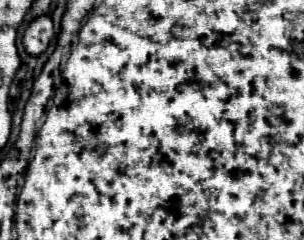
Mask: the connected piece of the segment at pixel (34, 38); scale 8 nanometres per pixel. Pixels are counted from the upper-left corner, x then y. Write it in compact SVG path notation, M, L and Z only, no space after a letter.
M39 16L35 22L29 24L29 28L25 30L23 36L23 44L25 50L31 56L39 56L45 52L45 48L49 46L49 42L53 40L55 32L53 32L53 22L49 16Z

